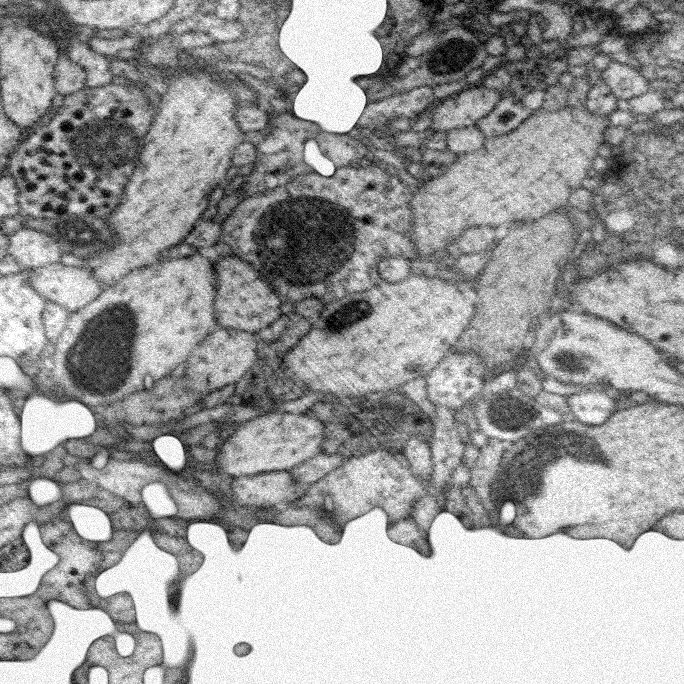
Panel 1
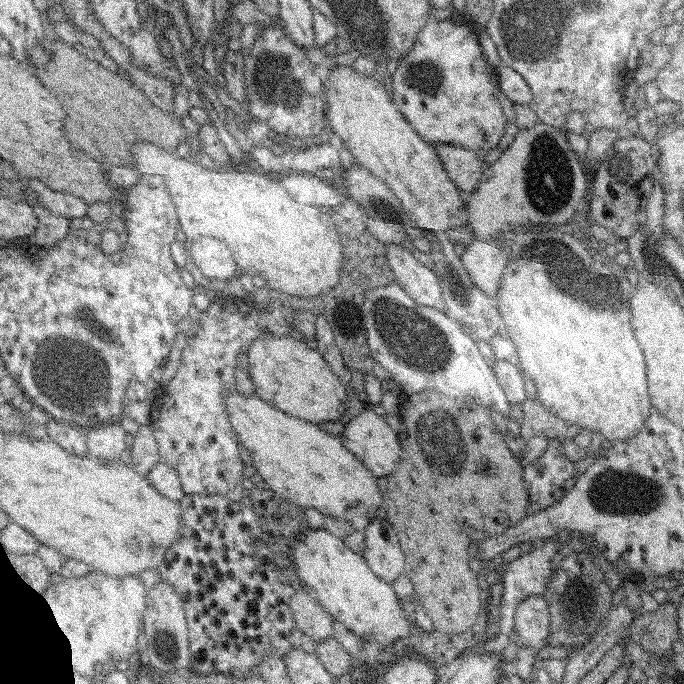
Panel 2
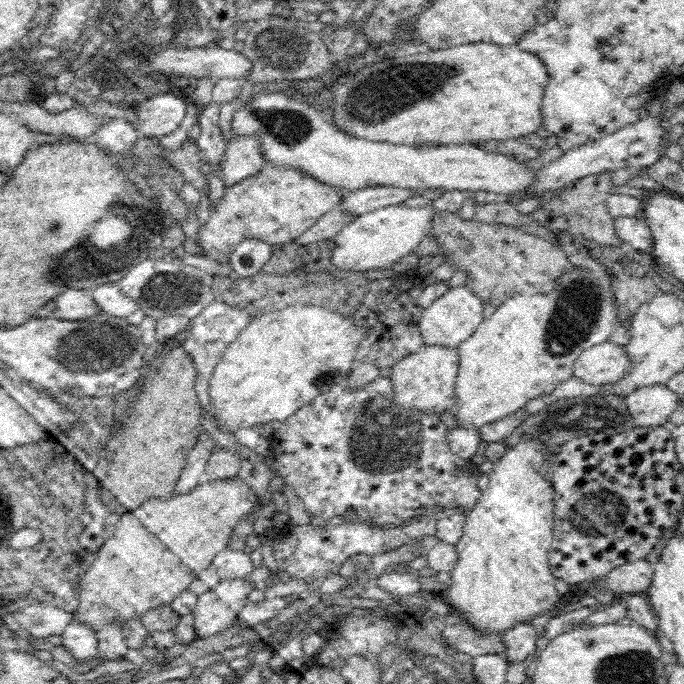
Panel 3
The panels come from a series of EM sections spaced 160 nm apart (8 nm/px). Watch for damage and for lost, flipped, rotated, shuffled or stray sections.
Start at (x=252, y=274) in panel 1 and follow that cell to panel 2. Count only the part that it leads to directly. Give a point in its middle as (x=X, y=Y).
(x=286, y=372)

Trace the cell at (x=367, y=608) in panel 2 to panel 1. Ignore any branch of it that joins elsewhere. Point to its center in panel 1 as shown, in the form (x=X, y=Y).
(x=6, y=321)

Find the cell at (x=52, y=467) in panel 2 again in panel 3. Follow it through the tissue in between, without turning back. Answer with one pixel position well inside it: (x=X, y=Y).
(x=501, y=578)

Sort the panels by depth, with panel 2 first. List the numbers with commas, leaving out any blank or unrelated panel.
2, 3, 1

